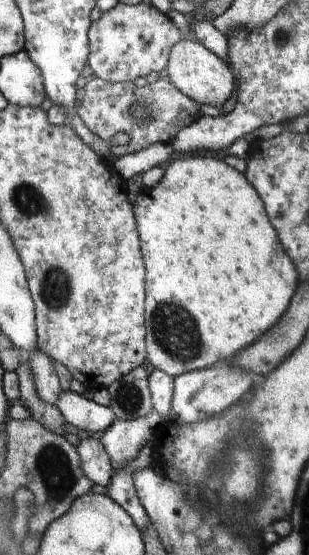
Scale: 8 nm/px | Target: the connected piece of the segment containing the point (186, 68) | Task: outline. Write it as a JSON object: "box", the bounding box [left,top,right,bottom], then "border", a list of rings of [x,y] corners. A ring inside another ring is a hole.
{"box":[167,39,237,106],"border":[[[180,39],[170,49],[167,62],[169,79],[182,94],[191,98],[199,104],[210,104],[211,106],[224,106],[231,98],[234,86],[237,85],[234,73],[229,65],[220,60],[216,54],[210,52],[198,40]]]}

